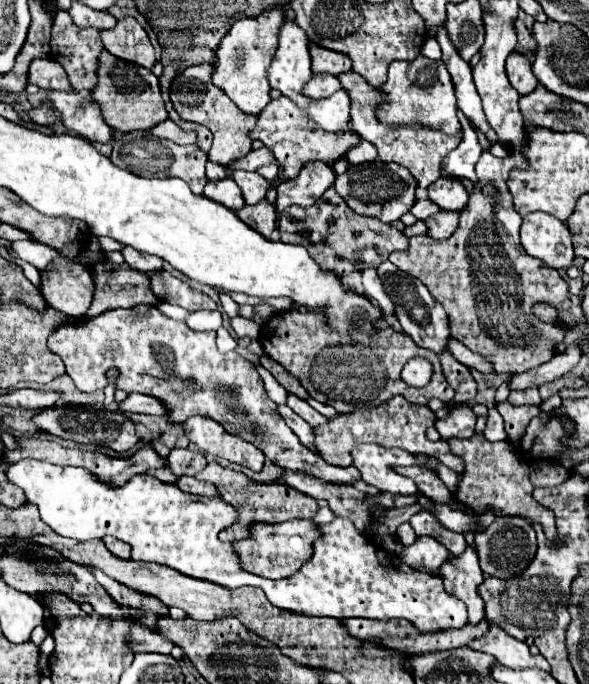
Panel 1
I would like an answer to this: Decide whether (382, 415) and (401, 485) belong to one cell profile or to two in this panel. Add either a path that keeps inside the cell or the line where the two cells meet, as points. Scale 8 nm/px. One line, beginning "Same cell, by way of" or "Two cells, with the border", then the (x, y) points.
Two cells, with the border (353, 466), (351, 452), (353, 448), (365, 442), (379, 443), (384, 447), (401, 447), (406, 451), (411, 451), (421, 456)

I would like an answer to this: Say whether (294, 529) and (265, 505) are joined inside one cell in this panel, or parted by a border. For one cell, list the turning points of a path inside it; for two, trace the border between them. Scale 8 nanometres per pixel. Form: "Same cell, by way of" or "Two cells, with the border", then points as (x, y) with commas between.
Two cells, with the border (233, 543), (250, 538), (251, 526), (254, 526), (258, 523), (272, 524), (282, 523), (295, 519), (313, 519)

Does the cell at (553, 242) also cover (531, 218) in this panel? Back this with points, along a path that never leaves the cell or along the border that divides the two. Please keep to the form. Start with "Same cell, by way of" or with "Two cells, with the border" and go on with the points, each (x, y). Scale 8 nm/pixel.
Same cell, by way of (552, 227)

